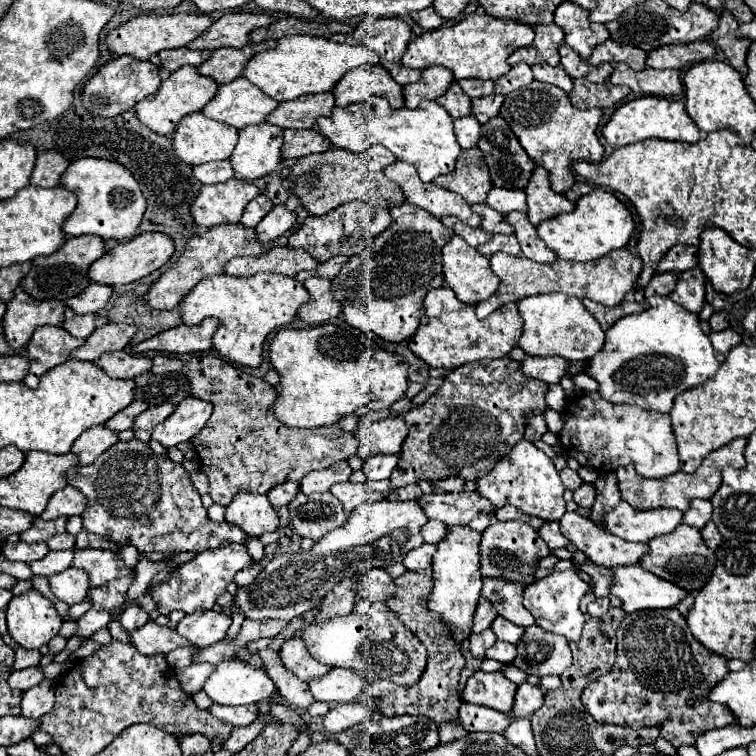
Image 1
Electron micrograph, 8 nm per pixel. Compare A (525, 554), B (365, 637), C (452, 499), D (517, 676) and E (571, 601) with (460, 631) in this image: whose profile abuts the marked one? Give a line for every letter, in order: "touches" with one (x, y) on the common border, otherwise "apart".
A: touches (479, 556)
B: apart
C: touches (458, 525)
D: apart
E: apart

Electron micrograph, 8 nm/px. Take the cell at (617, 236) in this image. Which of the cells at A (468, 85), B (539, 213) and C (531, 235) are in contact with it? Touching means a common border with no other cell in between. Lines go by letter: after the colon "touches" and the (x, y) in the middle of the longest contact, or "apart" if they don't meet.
A: apart
B: touches (558, 214)
C: touches (545, 243)

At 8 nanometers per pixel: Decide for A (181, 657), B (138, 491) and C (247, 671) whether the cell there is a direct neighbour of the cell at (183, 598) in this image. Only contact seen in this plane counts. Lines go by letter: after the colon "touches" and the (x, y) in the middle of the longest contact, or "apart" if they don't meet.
A: apart
B: touches (221, 545)
C: apart

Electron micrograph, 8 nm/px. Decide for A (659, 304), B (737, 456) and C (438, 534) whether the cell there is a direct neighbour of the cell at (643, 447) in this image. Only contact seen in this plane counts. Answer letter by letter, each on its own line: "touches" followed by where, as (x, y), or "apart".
A: touches (630, 404)
B: touches (644, 476)
C: apart

